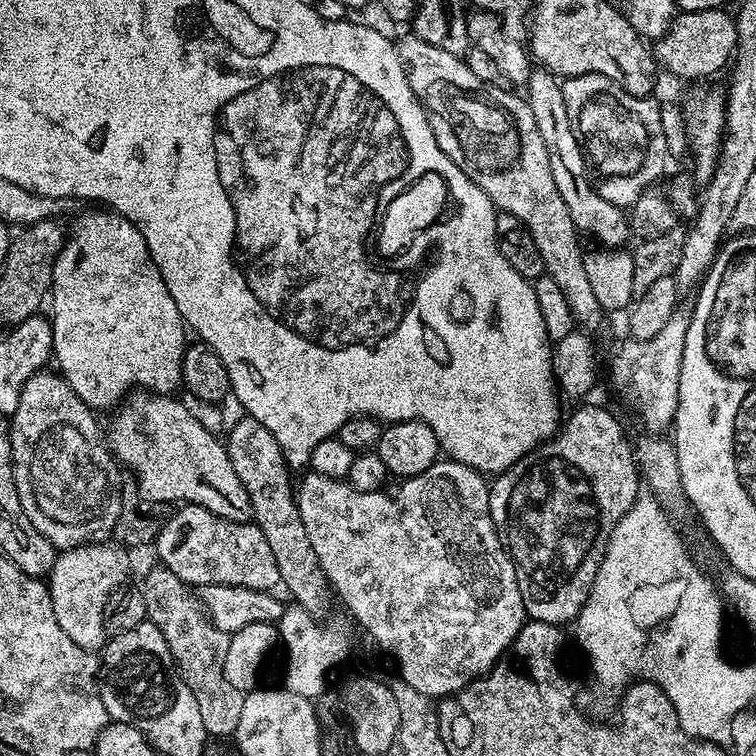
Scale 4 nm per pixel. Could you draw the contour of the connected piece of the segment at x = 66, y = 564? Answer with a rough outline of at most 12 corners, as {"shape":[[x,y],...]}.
{"shape":[[116,546],[61,551],[46,577],[58,626],[93,654],[125,583]]}

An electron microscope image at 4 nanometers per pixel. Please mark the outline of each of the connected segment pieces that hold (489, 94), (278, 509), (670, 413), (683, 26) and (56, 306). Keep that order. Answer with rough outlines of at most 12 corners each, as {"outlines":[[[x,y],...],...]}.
{"outlines":[[[414,34],[434,138],[528,227],[584,330],[606,317],[527,99]],[[247,414],[226,435],[282,588],[323,617],[334,592],[310,546],[293,473]],[[692,313],[625,339],[612,384],[647,431],[673,427]],[[724,8],[681,11],[656,63],[700,82],[729,67],[736,22]],[[125,216],[75,217],[52,356],[89,408],[181,387],[186,325]]]}

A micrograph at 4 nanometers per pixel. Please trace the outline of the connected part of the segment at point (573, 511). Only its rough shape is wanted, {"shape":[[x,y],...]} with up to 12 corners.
{"shape":[[581,408],[499,473],[492,521],[533,620],[575,621],[642,492]]}

